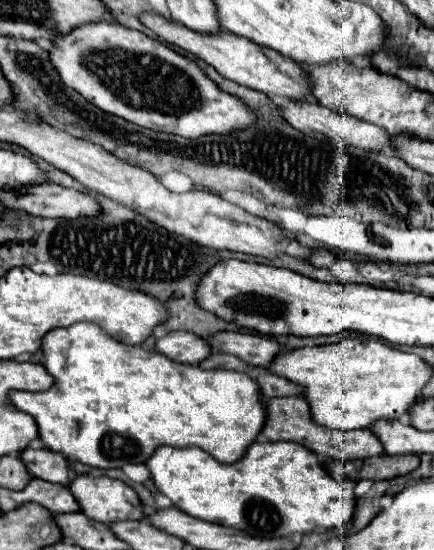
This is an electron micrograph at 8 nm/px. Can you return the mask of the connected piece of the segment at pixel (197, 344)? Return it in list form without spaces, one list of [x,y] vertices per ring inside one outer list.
[[[170,332],[156,342],[156,350],[168,356],[174,362],[182,364],[200,364],[206,356],[212,354],[208,342],[190,332]]]

